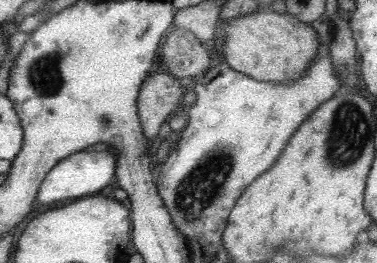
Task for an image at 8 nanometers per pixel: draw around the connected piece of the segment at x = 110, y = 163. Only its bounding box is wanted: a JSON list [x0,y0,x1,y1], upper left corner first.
[38,151,116,204]

